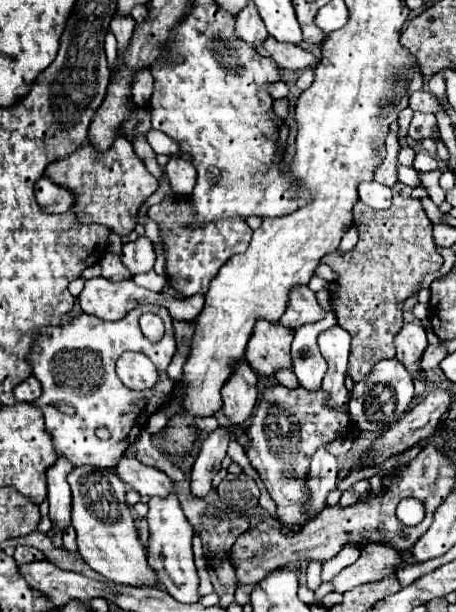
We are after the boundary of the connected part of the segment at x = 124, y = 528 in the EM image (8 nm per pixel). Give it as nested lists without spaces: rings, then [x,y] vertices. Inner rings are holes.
[[[92,466],[74,468],[68,474],[72,488],[72,526],[76,528],[78,552],[84,562],[98,574],[118,584],[150,586],[146,548],[140,544],[130,508],[124,502],[126,484],[112,470],[96,470]]]

